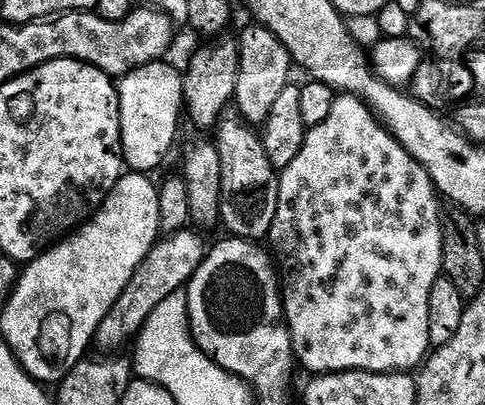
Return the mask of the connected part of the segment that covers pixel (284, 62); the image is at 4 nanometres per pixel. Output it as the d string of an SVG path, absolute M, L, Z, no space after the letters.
M256 23L249 24L239 35L239 73L237 89L233 100L238 116L254 127L261 127L267 122L273 111L274 102L281 97L282 90L289 86L290 71L293 71L291 55L277 37Z

